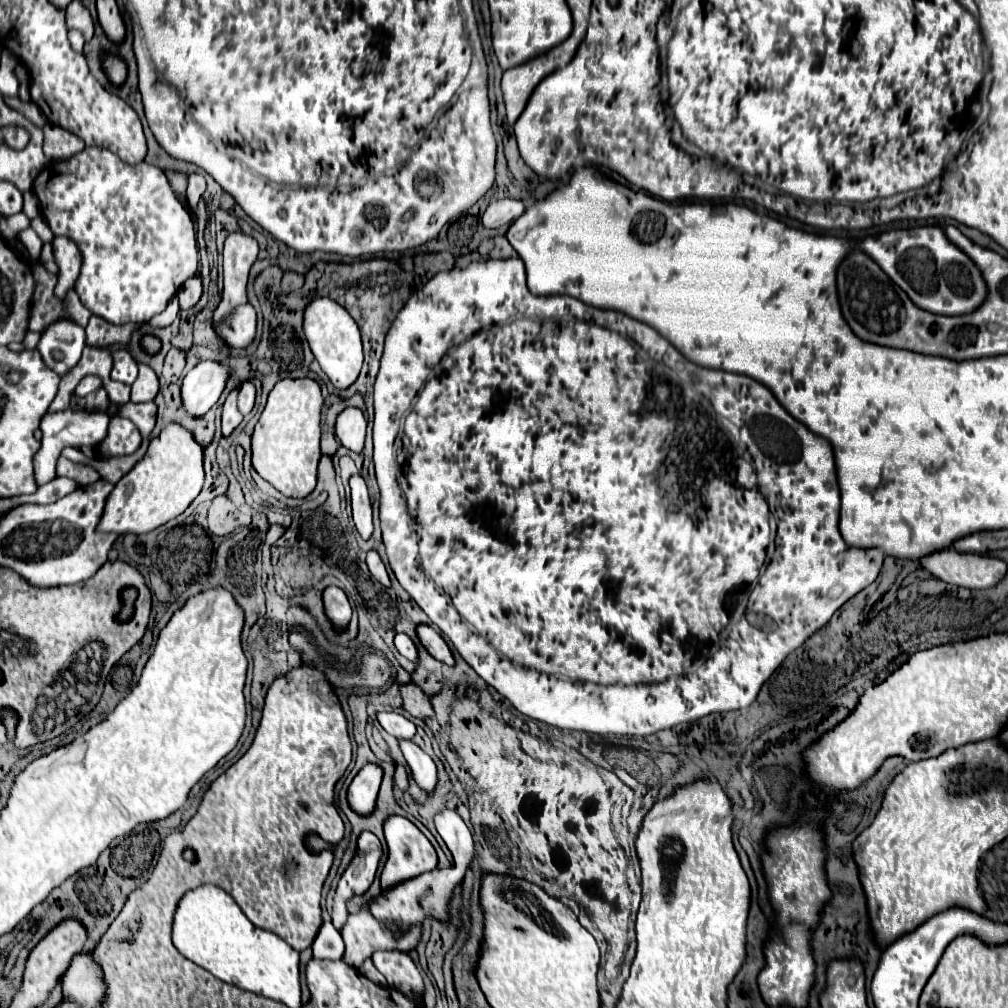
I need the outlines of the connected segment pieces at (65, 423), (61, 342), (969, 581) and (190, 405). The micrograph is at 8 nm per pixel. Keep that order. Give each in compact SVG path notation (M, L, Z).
M64 410L64 412L46 412L40 420L40 430L42 430L41 447L34 458L34 476L38 486L46 484L56 478L56 463L61 454L62 448L66 446L98 446L100 440L104 440L104 432L108 432L110 418L104 412L88 414L82 410Z
M58 320L42 334L38 352L46 366L64 378L78 364L84 346L84 330L74 322Z
M944 548L932 554L926 554L918 564L928 570L932 576L964 586L964 588L990 588L1006 574L1006 562L994 556L966 554L956 552L954 548Z
M204 360L194 366L182 382L182 404L188 414L206 414L222 396L234 370L214 360Z

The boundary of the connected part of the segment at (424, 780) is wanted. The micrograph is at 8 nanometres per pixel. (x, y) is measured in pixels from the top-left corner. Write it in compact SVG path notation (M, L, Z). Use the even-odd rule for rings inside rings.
M398 740L398 744L400 744L400 750L402 750L402 754L412 770L414 782L426 794L432 794L432 790L436 786L436 764L432 762L432 758L410 740Z

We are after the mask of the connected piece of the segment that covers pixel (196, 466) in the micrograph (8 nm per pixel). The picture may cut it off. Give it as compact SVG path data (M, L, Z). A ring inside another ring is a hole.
M168 424L148 444L146 456L114 486L106 500L100 530L116 534L142 534L182 514L204 486L204 448L184 426Z

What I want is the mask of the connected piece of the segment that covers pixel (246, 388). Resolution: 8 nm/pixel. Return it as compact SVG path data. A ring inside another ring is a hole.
M244 382L238 392L238 410L242 416L248 416L252 412L254 400L256 400L256 388L250 382Z

